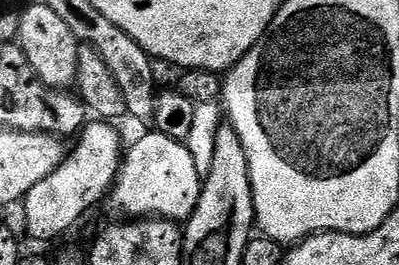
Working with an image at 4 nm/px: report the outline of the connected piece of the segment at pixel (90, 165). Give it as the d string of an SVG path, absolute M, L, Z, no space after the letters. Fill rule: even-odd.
M88 122L82 128L78 136L79 144L68 154L56 171L49 173L45 181L37 181L33 189L29 189L27 196L21 200L23 207L23 219L27 222L27 231L35 239L55 239L63 235L90 207L95 207L99 202L104 202L105 196L115 184L115 178L119 176L119 164L122 163L125 154L125 143L119 140L119 135L107 123Z

